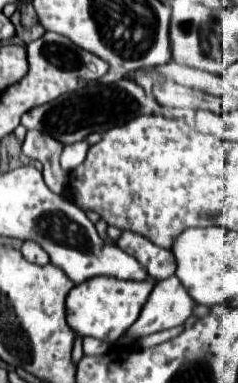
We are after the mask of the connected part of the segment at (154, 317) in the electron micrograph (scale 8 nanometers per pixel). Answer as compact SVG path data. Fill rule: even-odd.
M175 275L161 279L153 287L137 323L133 323L129 331L125 331L125 337L141 339L151 333L183 325L191 315L193 305L195 301L187 295L185 287Z

